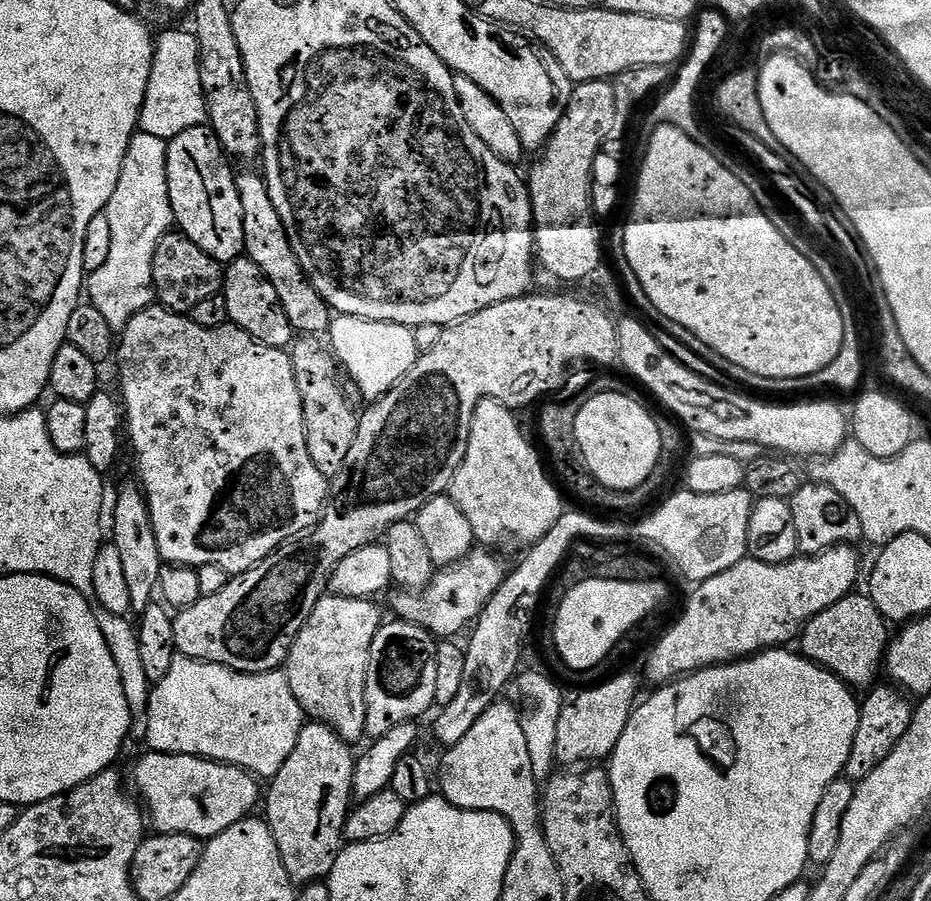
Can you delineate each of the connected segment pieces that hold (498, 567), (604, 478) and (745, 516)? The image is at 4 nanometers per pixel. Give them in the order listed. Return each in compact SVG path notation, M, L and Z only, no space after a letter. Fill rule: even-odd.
M473 550L455 566L445 567L433 575L427 588L420 590L400 590L396 596L396 613L399 619L406 621L407 624L417 624L419 628L424 628L432 633L436 638L456 638L456 635L469 626L475 625L476 620L482 614L482 610L490 602L490 598L502 586L506 575L506 567L495 556L492 550Z
M617 390L589 396L576 416L576 447L579 459L602 486L621 494L633 492L650 478L655 468L661 467L660 451L664 440L656 420L636 400Z
M735 488L726 494L681 490L669 500L663 500L651 509L653 512L637 526L636 532L642 539L657 544L680 567L686 579L691 582L709 580L748 556L748 531L754 497L747 488Z

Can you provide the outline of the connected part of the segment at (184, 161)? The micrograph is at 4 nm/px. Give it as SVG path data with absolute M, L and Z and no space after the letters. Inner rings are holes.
M211 127L186 130L186 134L178 134L168 141L168 193L175 227L184 235L189 236L210 258L225 266L233 260L239 260L245 255L244 250L244 219L242 218L242 198L238 194L236 185L237 173L232 172L233 165L226 155L220 139L213 134Z

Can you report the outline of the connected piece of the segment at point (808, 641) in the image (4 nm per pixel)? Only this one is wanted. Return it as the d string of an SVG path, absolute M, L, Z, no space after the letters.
M853 594L834 602L822 614L808 621L798 637L799 651L805 660L832 672L843 684L853 690L868 690L877 683L876 675L882 672L890 643L889 621L874 606L867 594Z

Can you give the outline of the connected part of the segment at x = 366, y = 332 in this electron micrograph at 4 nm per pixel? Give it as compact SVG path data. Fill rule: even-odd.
M337 315L330 325L331 336L330 348L335 359L350 372L365 401L381 400L416 365L416 334L409 325Z

